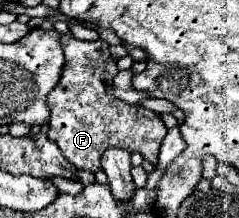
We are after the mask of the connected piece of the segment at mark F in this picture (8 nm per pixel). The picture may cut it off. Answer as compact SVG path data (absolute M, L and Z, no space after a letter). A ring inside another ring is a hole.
M68 30L60 38L62 50L66 54L66 66L60 82L48 94L50 108L50 132L48 138L58 144L62 154L80 170L98 172L102 170L100 158L108 148L126 148L130 152L140 152L144 160L156 164L160 144L168 132L162 116L144 110L142 106L126 104L114 96L112 80L118 74L116 58L110 56L108 44L104 40L84 42L72 36Z

